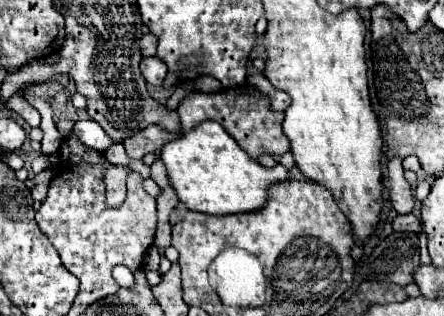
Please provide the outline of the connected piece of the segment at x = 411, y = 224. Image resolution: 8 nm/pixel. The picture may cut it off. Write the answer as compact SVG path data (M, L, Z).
M405 213L405 215L397 215L393 219L393 229L395 231L413 231L413 233L421 233L421 223L413 213Z

